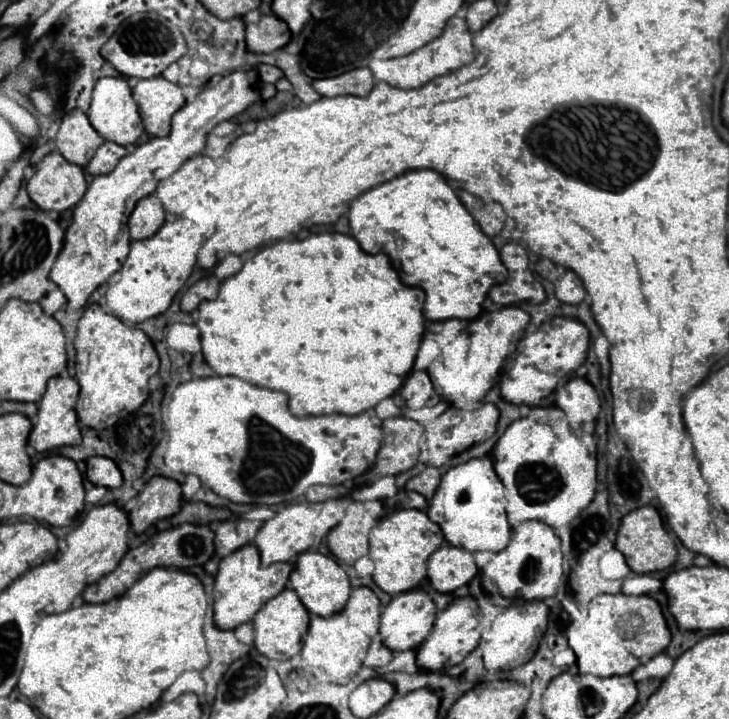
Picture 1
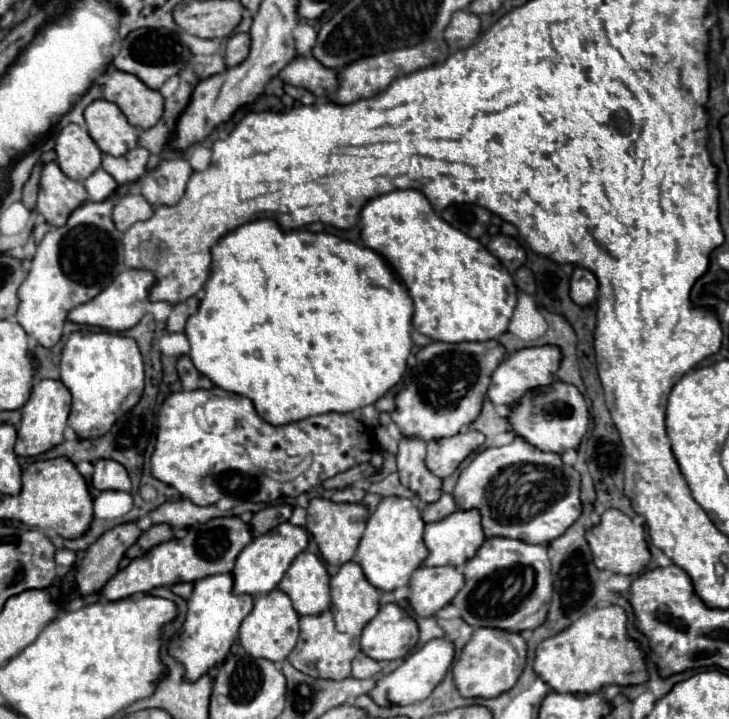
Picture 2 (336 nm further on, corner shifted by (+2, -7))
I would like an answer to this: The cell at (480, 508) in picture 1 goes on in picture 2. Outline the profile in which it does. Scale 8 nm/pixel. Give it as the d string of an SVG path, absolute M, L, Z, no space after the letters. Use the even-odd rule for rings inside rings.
M457 509L449 517L437 521L437 523L429 523L425 527L423 541L429 549L429 557L425 559L427 567L439 567L439 565L463 567L465 561L469 561L481 549L481 543L485 541L485 533L481 527L481 513L477 509L467 509L467 511Z

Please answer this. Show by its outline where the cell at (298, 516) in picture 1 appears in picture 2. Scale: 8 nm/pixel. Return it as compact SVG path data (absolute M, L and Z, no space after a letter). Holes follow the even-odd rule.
M289 521L277 525L275 529L271 529L265 535L255 537L237 557L235 569L233 569L233 593L241 595L241 593L249 593L249 595L261 595L261 593L269 593L273 591L279 581L283 579L285 571L289 569L291 561L307 549L309 543L309 533L303 527L291 525Z

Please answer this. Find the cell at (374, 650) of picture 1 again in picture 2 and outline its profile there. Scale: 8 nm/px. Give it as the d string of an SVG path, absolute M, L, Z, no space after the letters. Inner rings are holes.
M359 653L355 659L353 659L353 671L351 675L355 679L369 679L373 675L377 675L381 671L381 663L375 661L375 659L369 659L367 655Z

